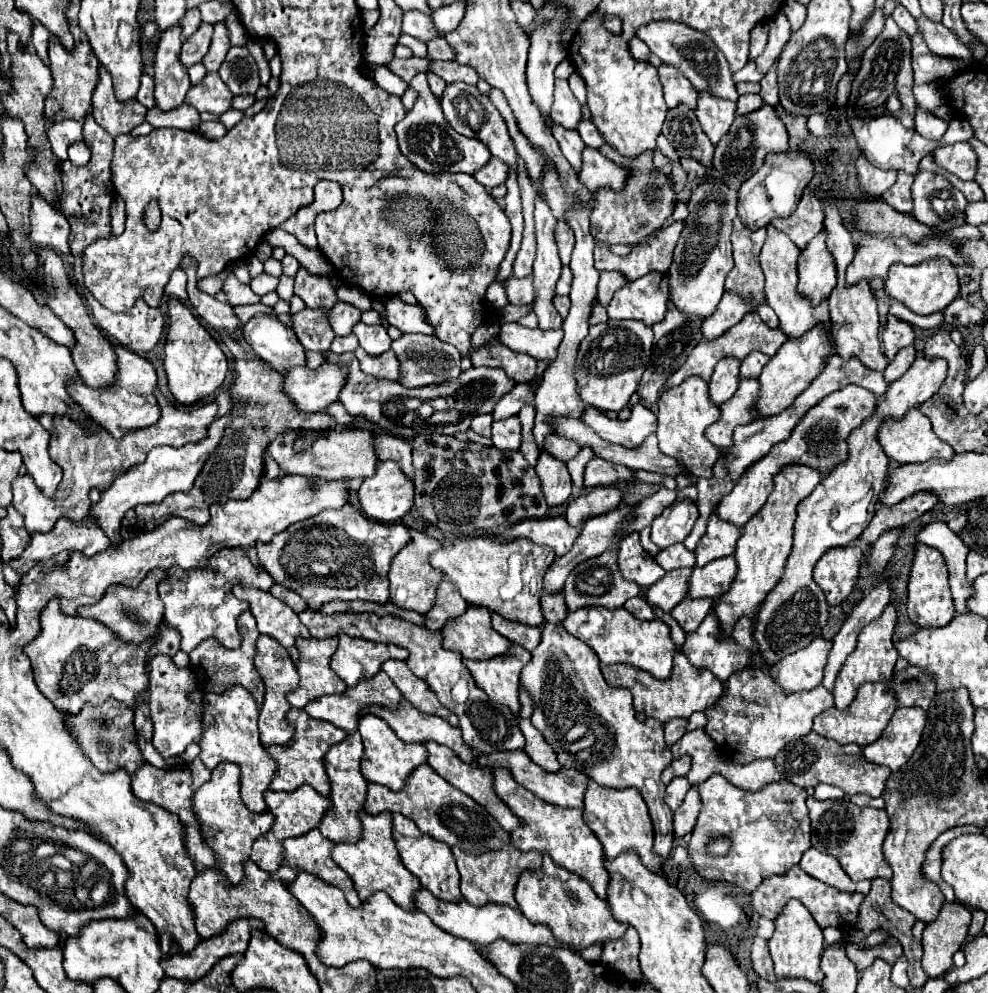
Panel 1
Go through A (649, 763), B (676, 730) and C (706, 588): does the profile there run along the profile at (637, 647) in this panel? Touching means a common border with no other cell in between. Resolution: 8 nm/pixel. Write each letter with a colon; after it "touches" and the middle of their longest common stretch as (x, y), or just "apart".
A: touches (580, 639)
B: apart
C: apart

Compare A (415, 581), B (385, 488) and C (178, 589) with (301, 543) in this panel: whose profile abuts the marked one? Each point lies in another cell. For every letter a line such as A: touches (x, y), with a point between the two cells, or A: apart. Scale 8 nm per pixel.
A: touches (391, 562)
B: touches (376, 519)
C: touches (267, 573)

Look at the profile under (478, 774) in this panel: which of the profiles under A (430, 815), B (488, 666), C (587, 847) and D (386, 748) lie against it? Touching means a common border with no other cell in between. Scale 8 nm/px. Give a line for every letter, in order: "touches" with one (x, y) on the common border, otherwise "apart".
A: touches (470, 796)
B: apart
C: touches (506, 803)
D: touches (426, 753)

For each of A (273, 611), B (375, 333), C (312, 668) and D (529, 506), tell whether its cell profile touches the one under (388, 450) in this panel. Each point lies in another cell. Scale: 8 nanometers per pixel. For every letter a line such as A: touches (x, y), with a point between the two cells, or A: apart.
A: apart
B: apart
C: apart
D: touches (412, 460)

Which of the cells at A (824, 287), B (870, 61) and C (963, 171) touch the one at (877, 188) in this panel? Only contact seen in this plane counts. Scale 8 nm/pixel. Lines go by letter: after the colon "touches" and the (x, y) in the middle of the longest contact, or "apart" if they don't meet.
A: apart
B: touches (875, 165)
C: apart

